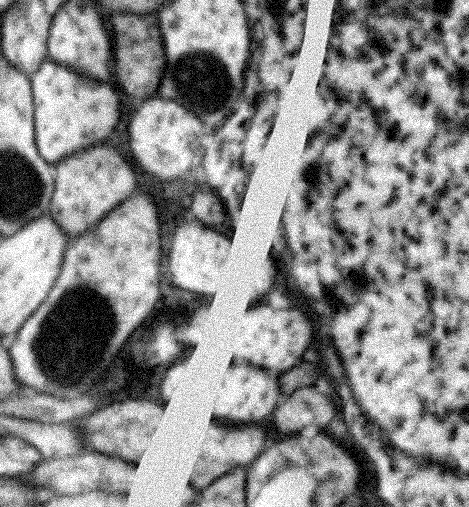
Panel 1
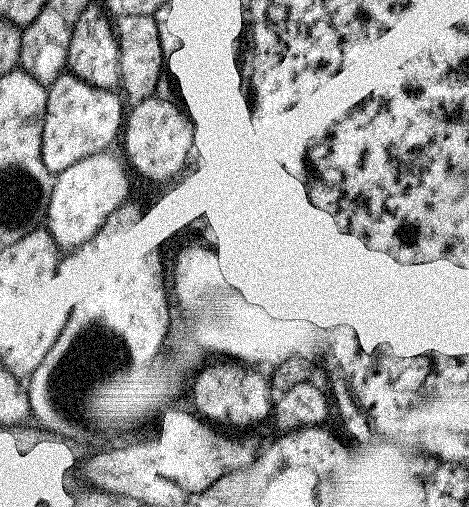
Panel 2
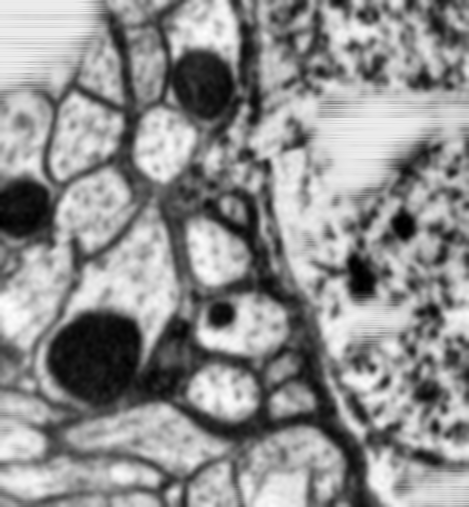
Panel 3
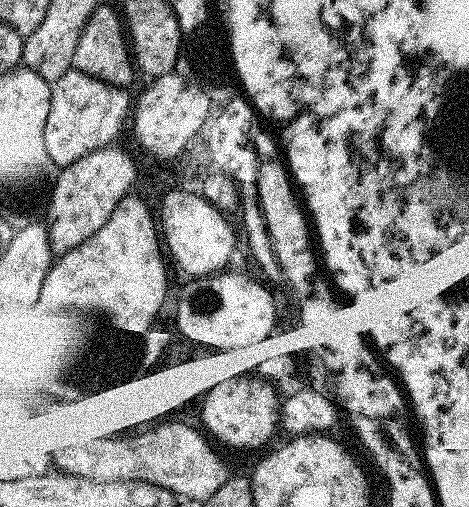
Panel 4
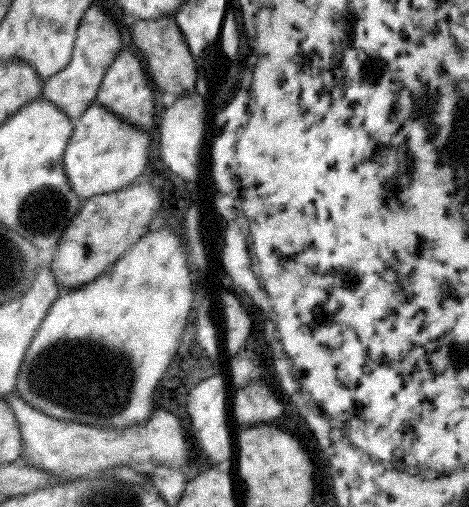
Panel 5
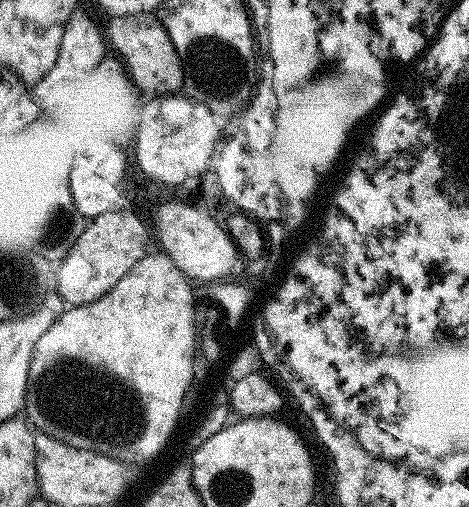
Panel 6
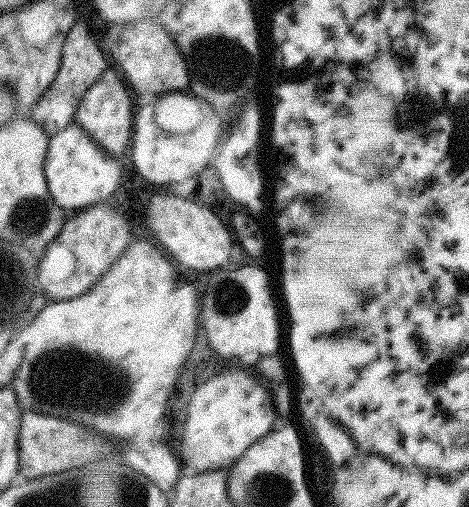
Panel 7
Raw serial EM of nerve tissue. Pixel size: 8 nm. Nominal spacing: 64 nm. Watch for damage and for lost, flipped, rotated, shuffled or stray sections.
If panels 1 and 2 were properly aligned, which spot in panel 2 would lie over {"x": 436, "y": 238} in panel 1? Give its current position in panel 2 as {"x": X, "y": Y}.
{"x": 433, "y": 236}

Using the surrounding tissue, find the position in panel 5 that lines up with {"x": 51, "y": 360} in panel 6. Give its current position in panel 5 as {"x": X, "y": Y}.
{"x": 42, "y": 346}

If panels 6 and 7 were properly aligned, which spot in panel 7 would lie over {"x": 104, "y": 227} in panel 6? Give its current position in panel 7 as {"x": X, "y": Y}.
{"x": 85, "y": 213}

